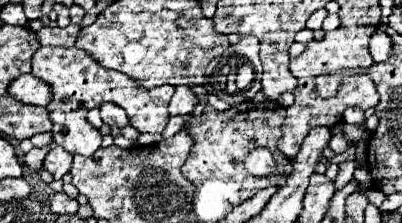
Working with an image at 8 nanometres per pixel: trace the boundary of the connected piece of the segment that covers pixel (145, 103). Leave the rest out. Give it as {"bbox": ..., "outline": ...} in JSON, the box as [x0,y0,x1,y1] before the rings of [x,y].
{"bbox":[31,46,173,156],"outline":[[[41,46],[33,54],[31,72],[37,78],[43,78],[53,92],[53,100],[47,104],[51,122],[53,122],[53,142],[63,146],[69,154],[81,154],[91,156],[99,144],[101,144],[101,132],[95,130],[87,122],[87,112],[95,106],[101,106],[105,102],[112,102],[121,106],[126,112],[129,122],[139,132],[157,132],[161,134],[169,120],[169,100],[173,96],[173,86],[157,86],[153,90],[145,90],[137,86],[135,80],[129,76],[103,68],[97,64],[89,54],[77,48],[53,48],[53,46]]]}

